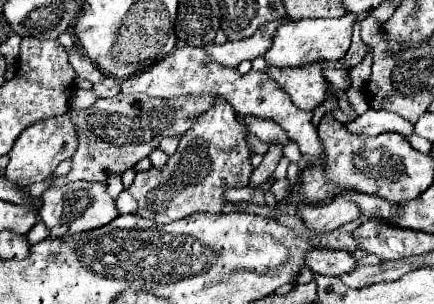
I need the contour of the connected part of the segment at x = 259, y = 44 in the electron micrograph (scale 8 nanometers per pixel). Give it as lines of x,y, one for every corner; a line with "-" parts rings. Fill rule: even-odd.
281,17
275,21
269,21
265,25
261,25
249,39
241,39
241,41
227,41
225,45
203,45
203,49
215,57
219,63
227,65
227,67
239,67
241,61
253,61
257,57
263,57
267,53
267,49
273,43
275,31
285,25
285,23
293,23
295,19
291,17

